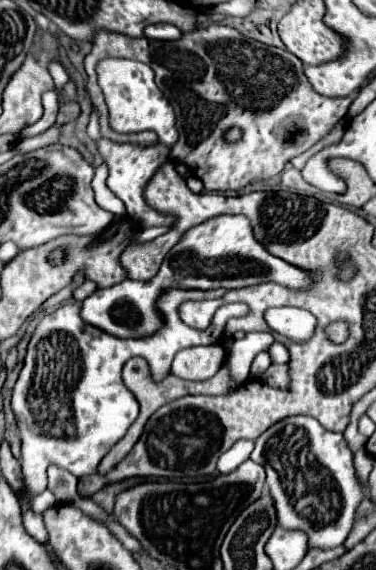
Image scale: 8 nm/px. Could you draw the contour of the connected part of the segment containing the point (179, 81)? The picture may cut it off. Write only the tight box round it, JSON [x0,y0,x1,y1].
[85,23,353,191]

